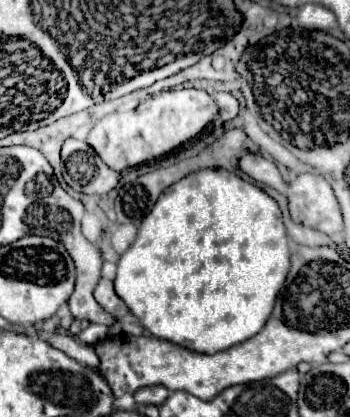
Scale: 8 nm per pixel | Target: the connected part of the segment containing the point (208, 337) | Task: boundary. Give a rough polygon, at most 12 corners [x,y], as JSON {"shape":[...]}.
{"shape":[[224,168],[172,184],[118,260],[154,338],[252,338],[290,268],[282,214]]}

